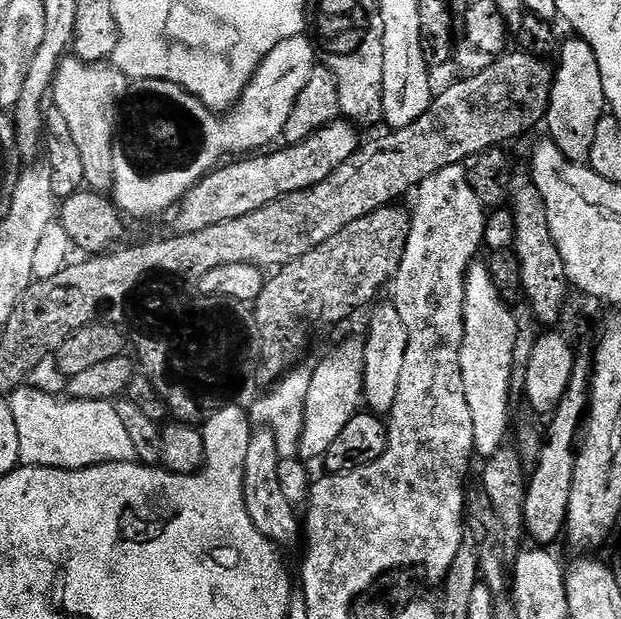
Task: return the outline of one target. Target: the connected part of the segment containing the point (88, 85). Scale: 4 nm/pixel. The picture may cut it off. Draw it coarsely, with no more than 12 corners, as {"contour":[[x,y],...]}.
{"contour":[[68,56],[50,97],[81,152],[85,183],[113,184],[129,80]]}

